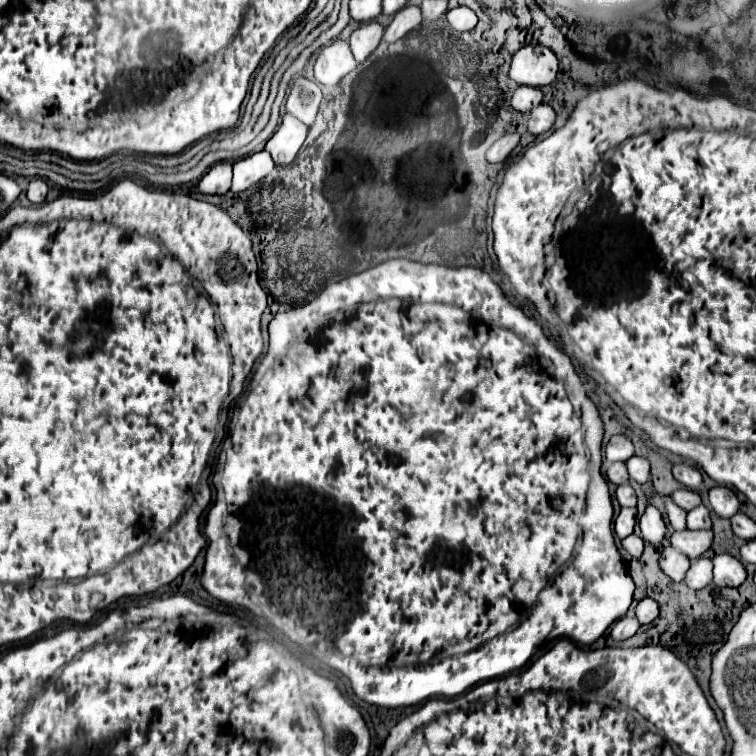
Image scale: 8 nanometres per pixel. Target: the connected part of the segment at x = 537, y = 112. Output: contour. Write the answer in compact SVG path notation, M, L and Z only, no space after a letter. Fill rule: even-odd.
M540 104L530 110L528 114L528 132L532 136L546 134L554 124L554 110L550 104Z

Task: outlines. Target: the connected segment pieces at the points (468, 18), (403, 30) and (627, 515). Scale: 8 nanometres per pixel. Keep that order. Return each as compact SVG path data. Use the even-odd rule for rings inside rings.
M458 6L458 8L448 10L446 20L448 20L450 28L456 30L456 32L470 32L478 24L476 14L466 6Z
M406 6L400 12L394 14L394 20L390 22L390 26L384 30L384 40L388 44L404 38L410 30L414 30L420 24L420 8L418 6Z
M622 508L620 514L618 514L618 518L614 520L614 532L616 532L616 536L620 540L626 538L628 534L632 534L634 524L636 524L636 508Z

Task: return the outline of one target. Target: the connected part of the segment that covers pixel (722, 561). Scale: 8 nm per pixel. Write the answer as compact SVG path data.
M716 554L712 558L714 562L714 584L716 586L728 586L736 588L746 580L746 570L740 560L736 560L730 554Z

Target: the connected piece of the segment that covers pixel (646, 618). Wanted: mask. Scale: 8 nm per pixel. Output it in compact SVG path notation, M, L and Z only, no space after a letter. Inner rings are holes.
M648 596L640 600L640 604L636 606L636 620L640 624L650 624L656 616L658 616L658 604Z

